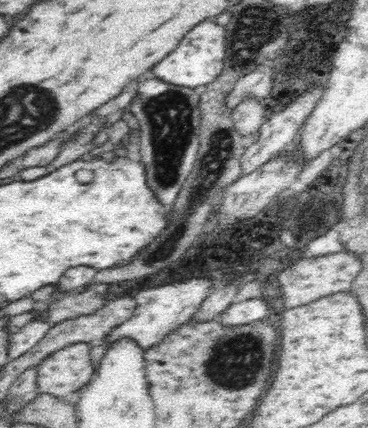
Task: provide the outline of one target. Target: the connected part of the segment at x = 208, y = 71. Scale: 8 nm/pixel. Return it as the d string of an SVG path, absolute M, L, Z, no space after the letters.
M214 17L202 20L187 32L176 48L151 70L155 78L168 84L203 89L205 85L214 82L224 68L226 41L225 27L218 25Z

